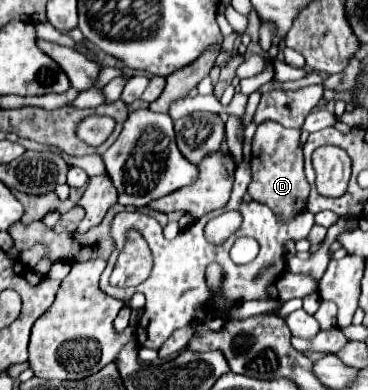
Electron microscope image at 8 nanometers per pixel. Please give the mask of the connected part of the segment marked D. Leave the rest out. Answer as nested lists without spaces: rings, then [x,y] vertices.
[[[263,121],[255,131],[251,147],[251,183],[247,193],[255,201],[267,205],[283,221],[291,221],[299,213],[307,211],[311,187],[303,171],[303,147],[299,135],[301,133],[295,129],[285,129],[275,121]]]

